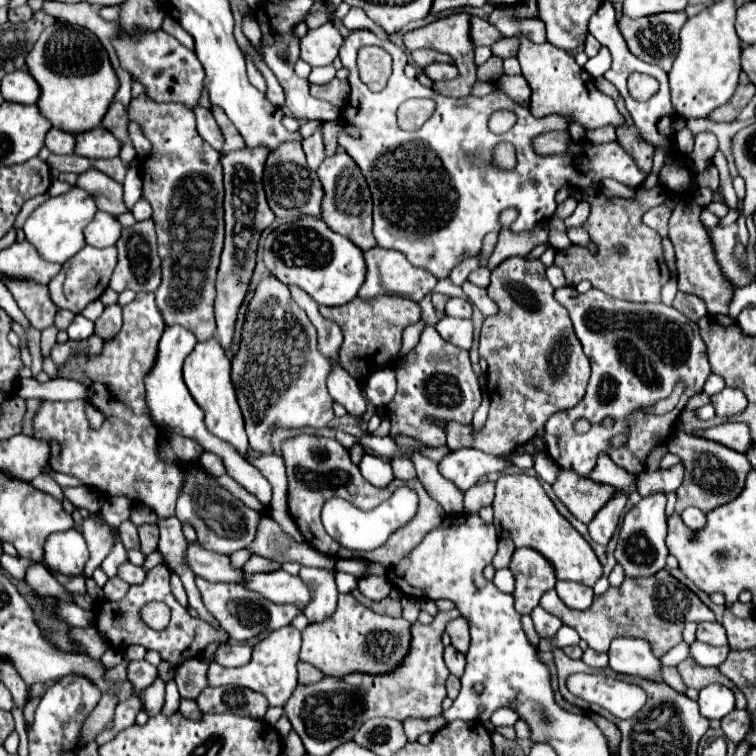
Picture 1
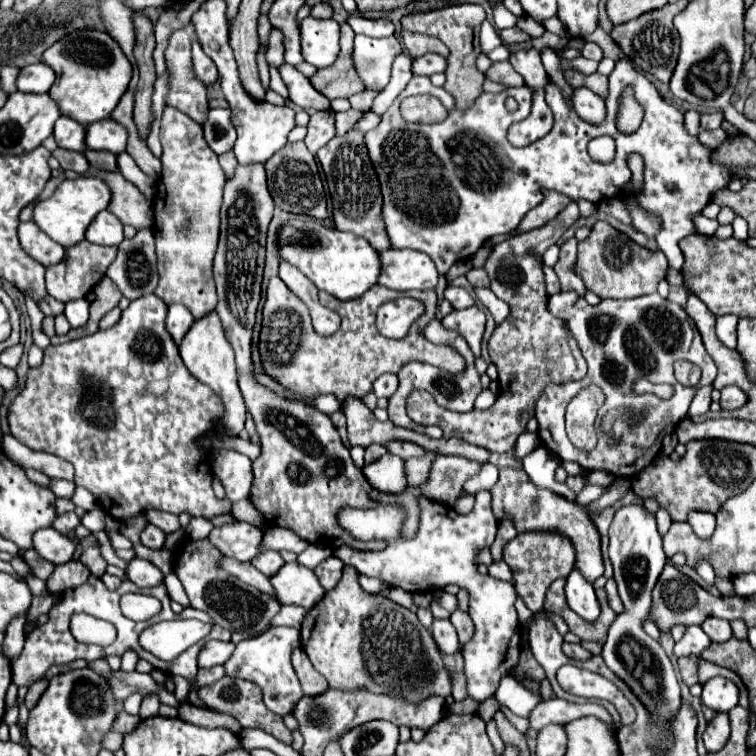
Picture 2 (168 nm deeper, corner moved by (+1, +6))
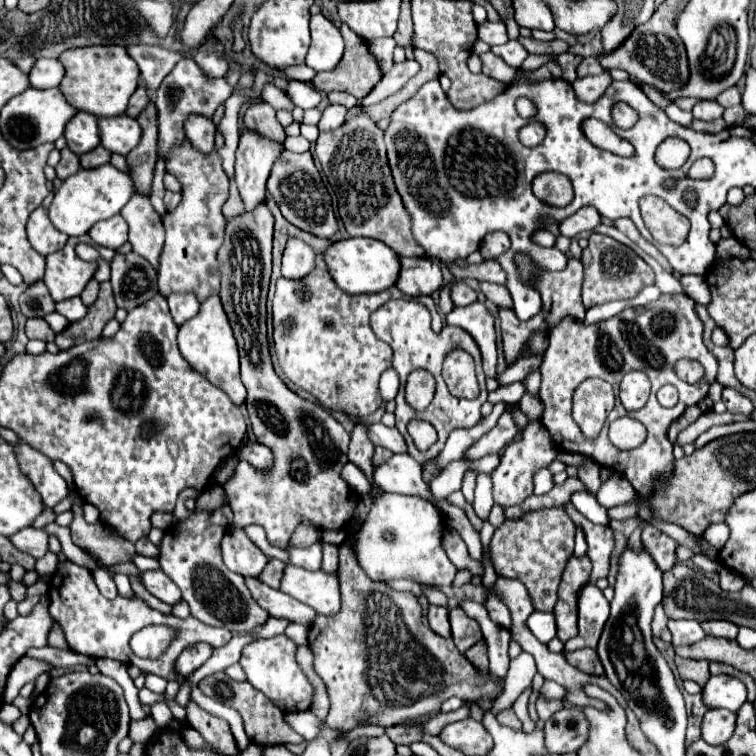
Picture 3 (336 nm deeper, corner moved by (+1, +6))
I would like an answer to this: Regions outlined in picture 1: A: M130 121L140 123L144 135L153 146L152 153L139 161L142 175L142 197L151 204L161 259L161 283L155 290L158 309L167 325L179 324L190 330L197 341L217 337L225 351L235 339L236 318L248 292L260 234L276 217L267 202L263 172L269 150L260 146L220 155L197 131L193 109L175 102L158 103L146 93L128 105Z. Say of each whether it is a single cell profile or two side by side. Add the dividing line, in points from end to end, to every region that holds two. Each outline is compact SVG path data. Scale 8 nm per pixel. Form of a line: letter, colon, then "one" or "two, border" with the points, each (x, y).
A: two, border (221, 155), (224, 237), (214, 280), (215, 336)

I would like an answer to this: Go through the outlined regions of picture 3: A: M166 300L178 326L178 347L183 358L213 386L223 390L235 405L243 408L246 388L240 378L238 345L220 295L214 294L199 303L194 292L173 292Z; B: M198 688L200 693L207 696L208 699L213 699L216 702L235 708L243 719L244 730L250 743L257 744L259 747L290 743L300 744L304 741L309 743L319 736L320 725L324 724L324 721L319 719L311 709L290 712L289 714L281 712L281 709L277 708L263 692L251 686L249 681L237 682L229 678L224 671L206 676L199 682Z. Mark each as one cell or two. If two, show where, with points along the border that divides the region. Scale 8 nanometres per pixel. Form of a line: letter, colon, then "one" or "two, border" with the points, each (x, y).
A: two, border (200, 303), (198, 310), (178, 326)
B: two, border (285, 714), (285, 720), (304, 740)

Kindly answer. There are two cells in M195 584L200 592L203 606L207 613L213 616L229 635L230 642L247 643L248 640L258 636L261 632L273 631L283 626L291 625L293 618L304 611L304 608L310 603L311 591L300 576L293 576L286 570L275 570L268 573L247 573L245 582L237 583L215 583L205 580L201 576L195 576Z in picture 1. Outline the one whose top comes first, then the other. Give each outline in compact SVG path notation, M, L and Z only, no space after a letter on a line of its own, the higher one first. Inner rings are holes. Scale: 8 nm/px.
M275 570L268 573L247 573L245 588L263 594L274 604L289 604L299 607L302 612L310 603L311 591L300 576L293 576L286 570Z
M195 576L195 584L200 592L203 606L229 635L230 642L247 643L261 632L273 631L291 625L293 618L302 611L289 604L274 604L263 594L245 588L243 583L215 583Z

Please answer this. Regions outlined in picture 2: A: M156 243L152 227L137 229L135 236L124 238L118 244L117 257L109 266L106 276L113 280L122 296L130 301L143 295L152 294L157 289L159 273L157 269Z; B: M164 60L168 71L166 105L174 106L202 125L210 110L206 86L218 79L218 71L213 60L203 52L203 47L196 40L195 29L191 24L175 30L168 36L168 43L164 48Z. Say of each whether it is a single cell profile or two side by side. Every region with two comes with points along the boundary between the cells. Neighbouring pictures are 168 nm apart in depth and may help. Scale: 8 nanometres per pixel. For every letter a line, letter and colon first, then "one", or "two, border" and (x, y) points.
A: one
B: two, border (194, 37), (191, 40), (192, 68), (194, 74), (206, 85)

